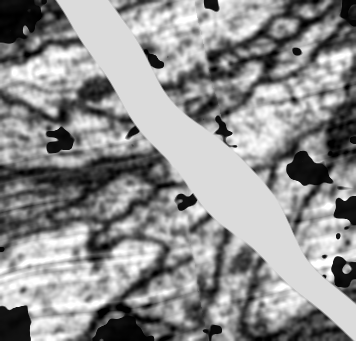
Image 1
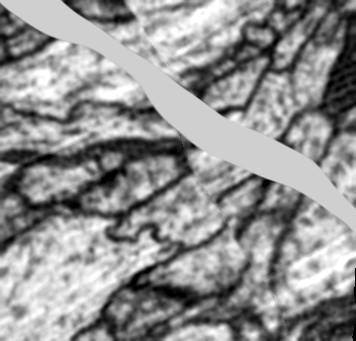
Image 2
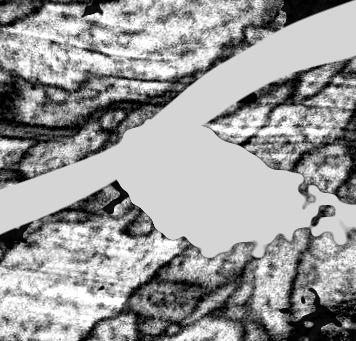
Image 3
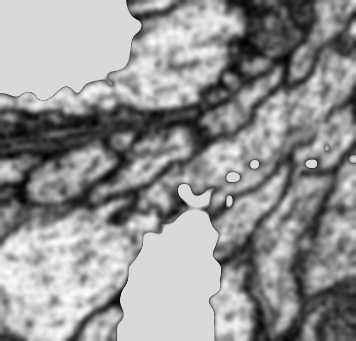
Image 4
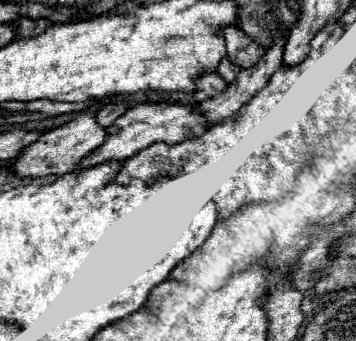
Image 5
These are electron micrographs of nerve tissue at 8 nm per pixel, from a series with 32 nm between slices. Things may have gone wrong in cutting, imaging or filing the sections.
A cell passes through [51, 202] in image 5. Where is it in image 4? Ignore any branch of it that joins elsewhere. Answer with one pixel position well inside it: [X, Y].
[52, 272]

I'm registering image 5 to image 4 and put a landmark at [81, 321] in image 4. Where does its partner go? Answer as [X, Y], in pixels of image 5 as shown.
[94, 329]

